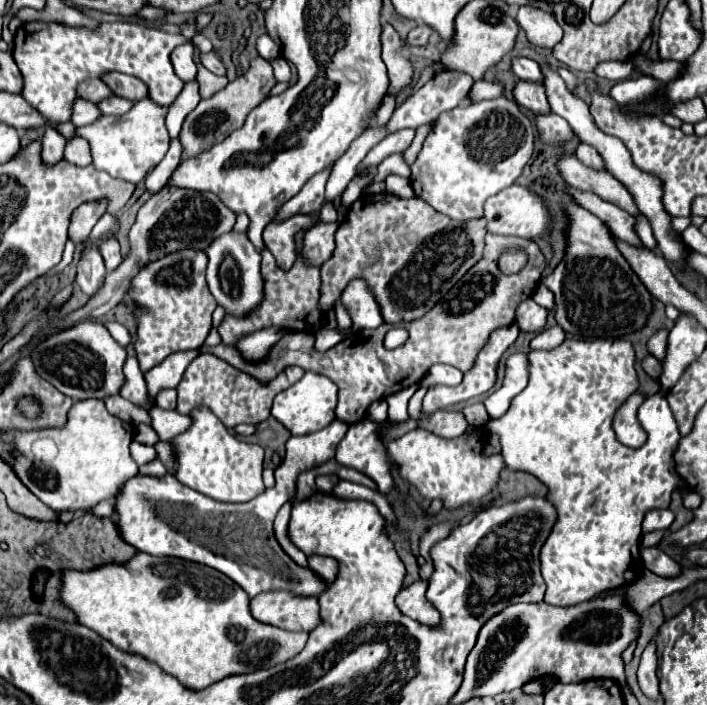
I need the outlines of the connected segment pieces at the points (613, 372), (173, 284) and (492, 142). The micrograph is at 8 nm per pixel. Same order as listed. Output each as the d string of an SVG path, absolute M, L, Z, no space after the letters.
M567 336L560 346L552 350L532 350L528 354L528 386L512 400L510 410L502 418L488 422L490 432L500 436L506 466L540 478L550 490L546 498L558 510L558 522L540 552L542 576L546 582L544 602L550 606L574 606L598 592L624 585L626 570L642 564L640 524L644 514L652 508L668 506L670 494L678 488L680 476L674 470L674 452L680 432L668 400L662 394L648 396L638 410L638 420L648 434L642 448L628 448L614 436L614 412L638 388L634 362L634 348L624 338Z
M178 250L176 254L148 262L148 266L138 270L136 278L132 278L128 298L136 314L138 332L134 350L140 370L148 372L174 352L202 348L212 328L212 312L216 308L216 300L204 278L206 262L208 258L202 250Z
M510 98L498 100L482 100L476 104L460 104L454 110L440 114L432 122L432 130L428 132L422 150L418 152L412 168L412 188L418 198L426 200L440 214L456 222L468 222L472 218L482 218L482 206L486 198L498 194L500 190L512 186L516 178L522 174L524 166L532 158L534 150L534 126L532 120L520 110L520 106Z

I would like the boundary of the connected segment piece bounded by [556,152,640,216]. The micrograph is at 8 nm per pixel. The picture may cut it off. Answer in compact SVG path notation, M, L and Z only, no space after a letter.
M564 152L558 158L556 168L562 174L566 184L576 186L580 190L590 190L590 192L598 194L602 200L608 200L608 202L624 208L632 216L640 214L636 210L636 204L634 204L630 192L616 178L612 178L612 174L608 174L606 170L592 170L592 168L584 166L572 152Z

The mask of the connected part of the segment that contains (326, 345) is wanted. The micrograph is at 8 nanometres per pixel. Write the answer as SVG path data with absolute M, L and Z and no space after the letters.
M320 330L316 334L316 350L318 352L326 352L330 350L332 346L336 346L338 342L342 342L346 338L346 332L344 330Z

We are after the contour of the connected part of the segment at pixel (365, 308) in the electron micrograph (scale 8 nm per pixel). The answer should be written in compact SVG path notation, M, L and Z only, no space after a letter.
M353 279L341 296L341 302L350 312L354 322L354 330L364 328L378 328L384 318L380 312L380 304L376 302L374 294L368 288L365 280Z

